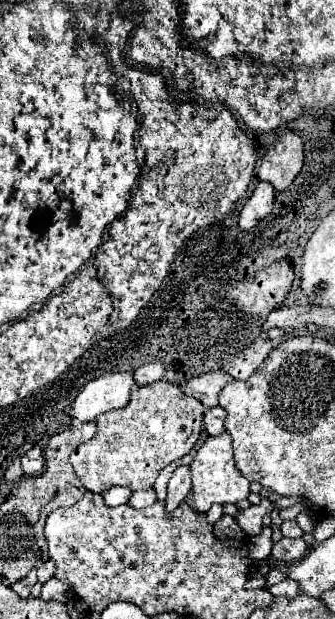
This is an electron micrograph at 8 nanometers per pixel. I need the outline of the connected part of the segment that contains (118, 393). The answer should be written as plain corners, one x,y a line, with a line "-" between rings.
118,372
116,384
86,384
76,396
70,416
80,422
90,422
108,410
124,408
134,388
136,382
130,372

